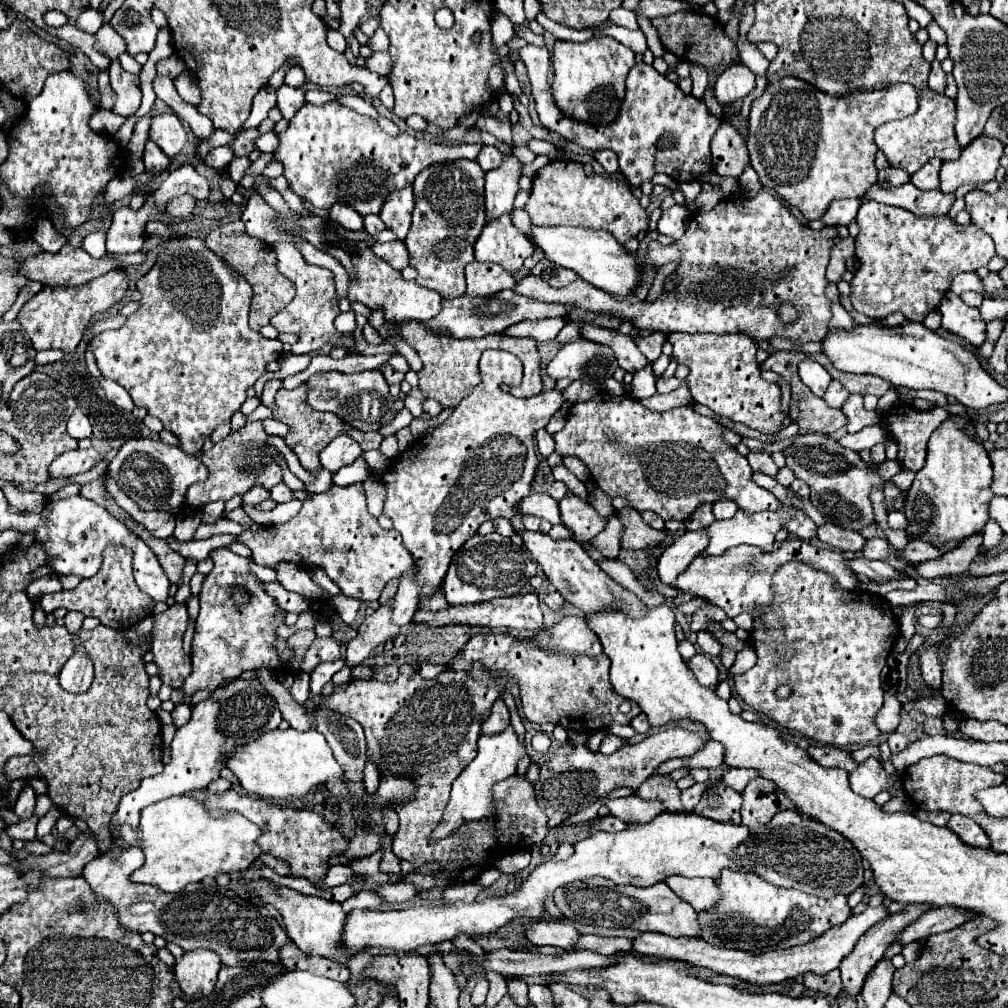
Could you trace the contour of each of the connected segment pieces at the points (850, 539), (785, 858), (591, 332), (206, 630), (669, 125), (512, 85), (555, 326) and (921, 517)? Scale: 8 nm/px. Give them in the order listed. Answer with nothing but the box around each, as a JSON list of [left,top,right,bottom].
[[817,523,867,553],[343,811,863,951],[581,323,651,373],[185,547,295,695],[517,43,721,187],[505,63,521,95],[505,317,565,341],[903,415,993,545]]

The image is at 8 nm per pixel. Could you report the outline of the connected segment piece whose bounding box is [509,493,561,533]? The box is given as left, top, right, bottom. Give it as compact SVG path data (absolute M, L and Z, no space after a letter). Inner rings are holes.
M531 493L523 497L523 501L519 501L519 507L515 507L515 515L509 519L517 533L523 531L523 521L521 521L523 515L535 515L547 519L549 523L561 523L559 503L551 499L547 493Z

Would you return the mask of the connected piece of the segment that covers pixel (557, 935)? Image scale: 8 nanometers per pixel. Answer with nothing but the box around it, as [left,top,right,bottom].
[525,921,581,951]

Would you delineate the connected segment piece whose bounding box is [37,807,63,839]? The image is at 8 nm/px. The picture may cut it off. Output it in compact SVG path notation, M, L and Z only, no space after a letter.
M53 807L47 815L43 815L43 817L39 819L39 823L37 823L37 839L43 839L43 837L51 831L51 827L55 825L55 821L57 821L61 815L63 815L63 811L57 809L57 807Z

